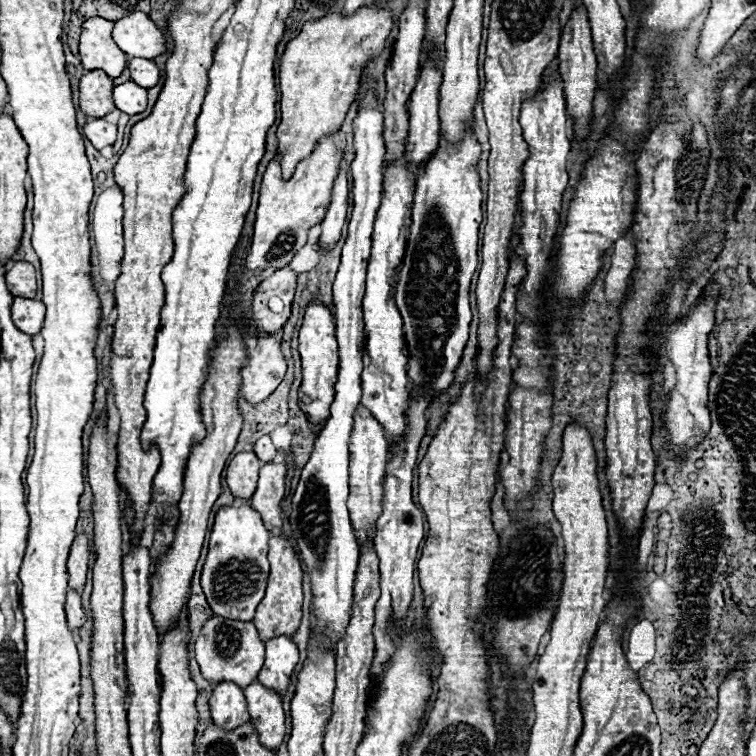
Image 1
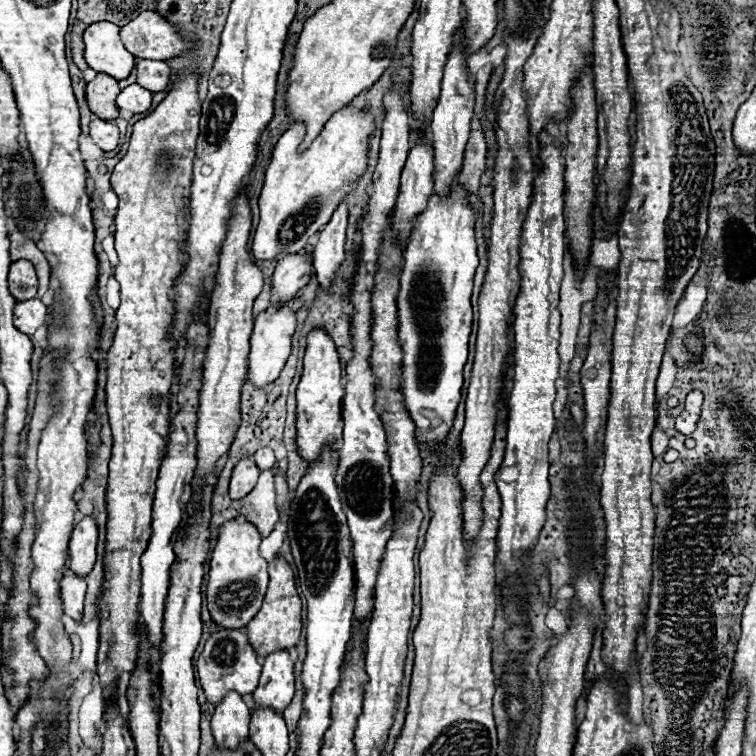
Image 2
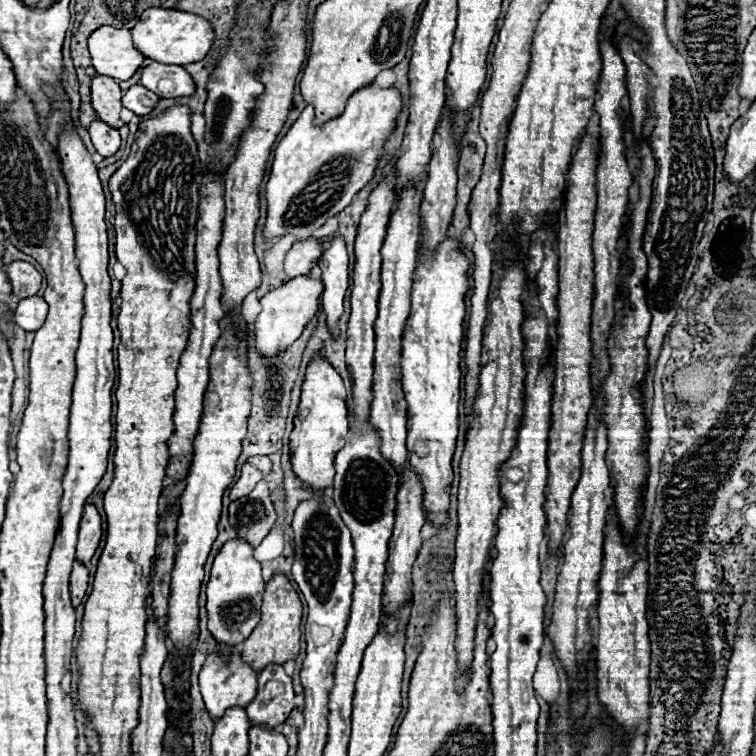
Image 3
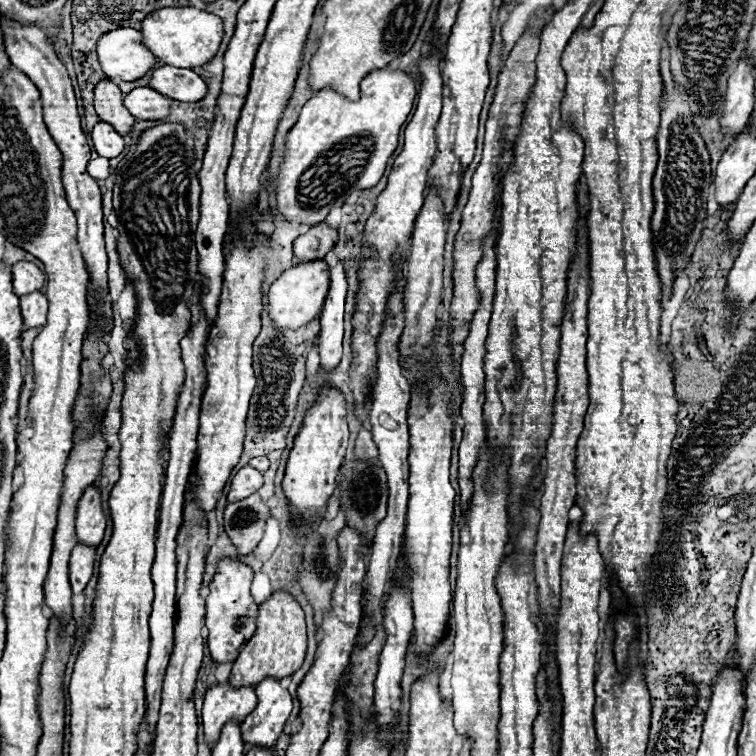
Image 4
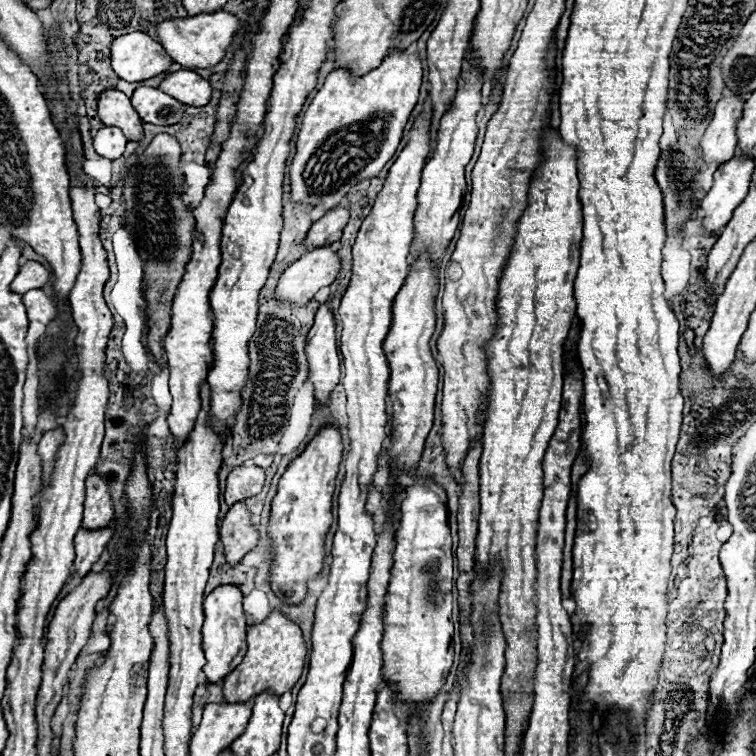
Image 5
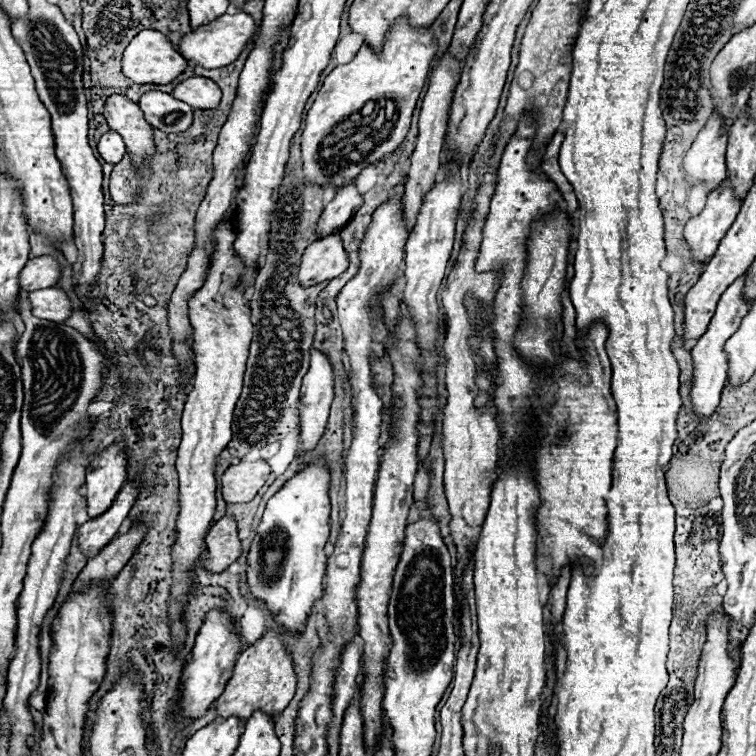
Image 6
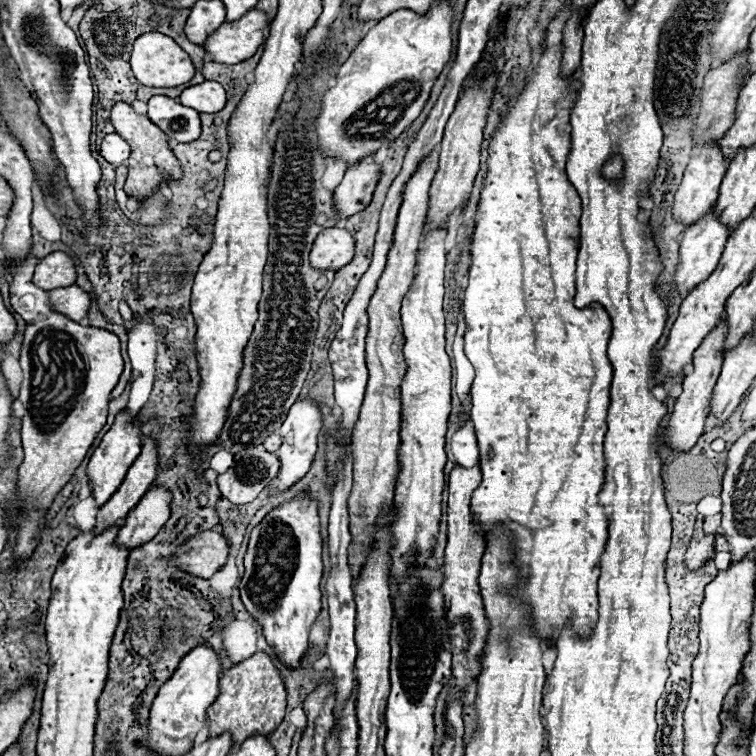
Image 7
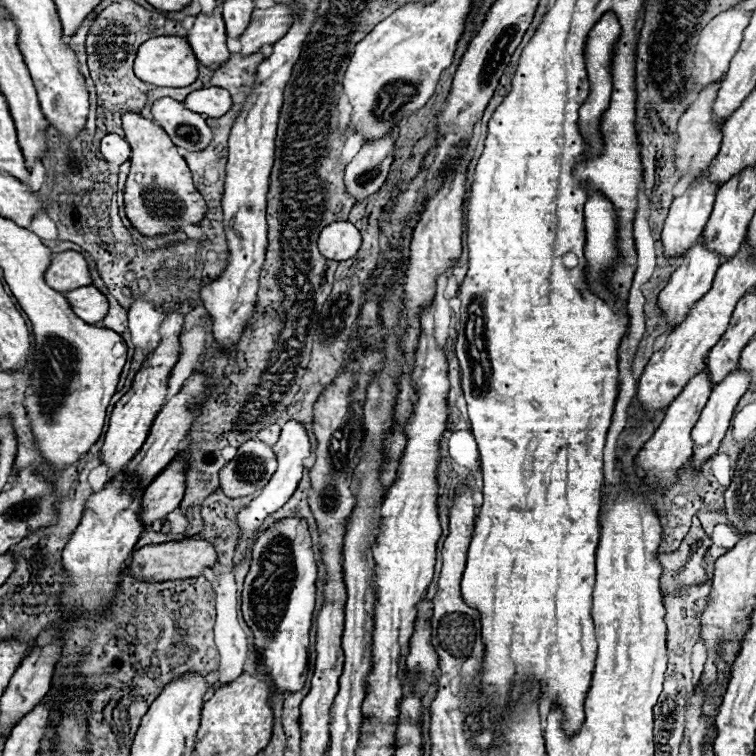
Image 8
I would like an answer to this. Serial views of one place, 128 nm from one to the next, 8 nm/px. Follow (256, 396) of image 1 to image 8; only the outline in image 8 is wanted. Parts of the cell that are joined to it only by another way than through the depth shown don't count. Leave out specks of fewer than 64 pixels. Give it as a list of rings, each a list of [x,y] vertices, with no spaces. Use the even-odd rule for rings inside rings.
[[[334,222],[320,232],[318,250],[328,260],[344,262],[360,250],[360,232],[350,222]]]

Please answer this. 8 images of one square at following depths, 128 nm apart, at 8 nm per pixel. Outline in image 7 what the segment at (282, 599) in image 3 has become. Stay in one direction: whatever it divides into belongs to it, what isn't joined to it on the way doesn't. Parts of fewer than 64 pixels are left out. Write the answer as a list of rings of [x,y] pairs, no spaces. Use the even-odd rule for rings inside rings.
[[[256,652],[230,670],[222,672],[220,678],[220,696],[208,708],[210,718],[210,736],[218,732],[230,732],[232,742],[240,744],[250,736],[250,732],[270,734],[286,714],[286,686],[280,676],[280,670],[274,666],[272,658],[266,652]]]

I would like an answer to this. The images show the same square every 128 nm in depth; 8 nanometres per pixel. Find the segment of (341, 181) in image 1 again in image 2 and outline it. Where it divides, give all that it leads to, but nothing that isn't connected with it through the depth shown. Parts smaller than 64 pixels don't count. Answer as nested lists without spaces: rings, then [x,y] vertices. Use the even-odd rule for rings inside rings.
[[[342,202],[330,222],[320,230],[320,240],[314,246],[312,264],[316,270],[316,276],[324,288],[328,288],[338,272],[338,266],[344,262],[344,240],[346,240],[346,220],[348,220],[348,206]]]

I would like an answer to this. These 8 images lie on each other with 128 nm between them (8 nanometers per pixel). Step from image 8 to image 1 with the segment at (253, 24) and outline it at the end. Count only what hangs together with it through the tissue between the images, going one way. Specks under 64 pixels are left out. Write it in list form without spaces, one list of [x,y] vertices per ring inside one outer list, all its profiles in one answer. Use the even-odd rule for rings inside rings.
[[[132,12],[114,22],[114,42],[128,56],[156,58],[166,52],[166,38],[162,30],[144,12]]]

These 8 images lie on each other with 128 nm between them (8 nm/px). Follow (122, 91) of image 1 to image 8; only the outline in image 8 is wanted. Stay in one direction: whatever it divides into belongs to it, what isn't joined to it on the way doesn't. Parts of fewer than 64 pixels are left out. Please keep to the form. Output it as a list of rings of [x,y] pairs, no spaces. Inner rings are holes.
[[[160,98],[152,104],[154,124],[162,126],[172,142],[190,152],[198,152],[210,144],[210,128],[204,118],[192,110],[186,110],[182,102],[172,98]]]

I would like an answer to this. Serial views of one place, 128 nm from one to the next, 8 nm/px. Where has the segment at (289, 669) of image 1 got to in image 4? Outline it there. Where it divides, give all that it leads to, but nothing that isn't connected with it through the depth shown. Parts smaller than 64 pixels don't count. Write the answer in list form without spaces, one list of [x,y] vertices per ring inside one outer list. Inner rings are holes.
[[[264,678],[256,686],[258,706],[242,722],[242,738],[250,744],[276,744],[292,712],[292,696],[278,678]]]

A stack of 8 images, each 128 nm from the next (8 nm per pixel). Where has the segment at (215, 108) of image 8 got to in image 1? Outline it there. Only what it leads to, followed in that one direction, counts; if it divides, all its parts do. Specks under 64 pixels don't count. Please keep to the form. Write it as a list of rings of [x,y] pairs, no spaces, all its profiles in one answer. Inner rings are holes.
[[[130,58],[128,60],[128,70],[130,70],[130,80],[142,88],[152,88],[160,80],[160,70],[154,64],[154,60],[144,60],[144,58]]]

